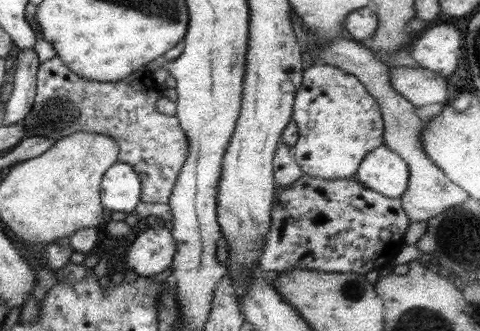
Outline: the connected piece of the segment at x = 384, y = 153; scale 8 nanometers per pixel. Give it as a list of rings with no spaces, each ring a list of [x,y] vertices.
[[[383,143],[365,154],[355,179],[374,192],[400,199],[408,188],[409,174],[407,162]]]

